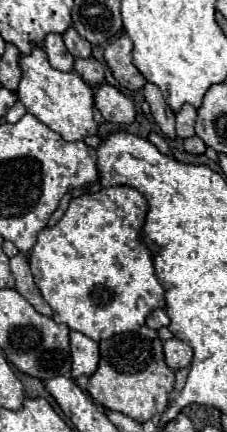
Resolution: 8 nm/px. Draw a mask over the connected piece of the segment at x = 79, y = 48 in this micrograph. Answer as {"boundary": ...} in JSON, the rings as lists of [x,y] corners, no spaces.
{"boundary":[[[72,26],[62,34],[64,38],[64,44],[68,48],[68,52],[74,56],[74,58],[86,58],[92,54],[92,46],[86,38],[82,38]]]}

